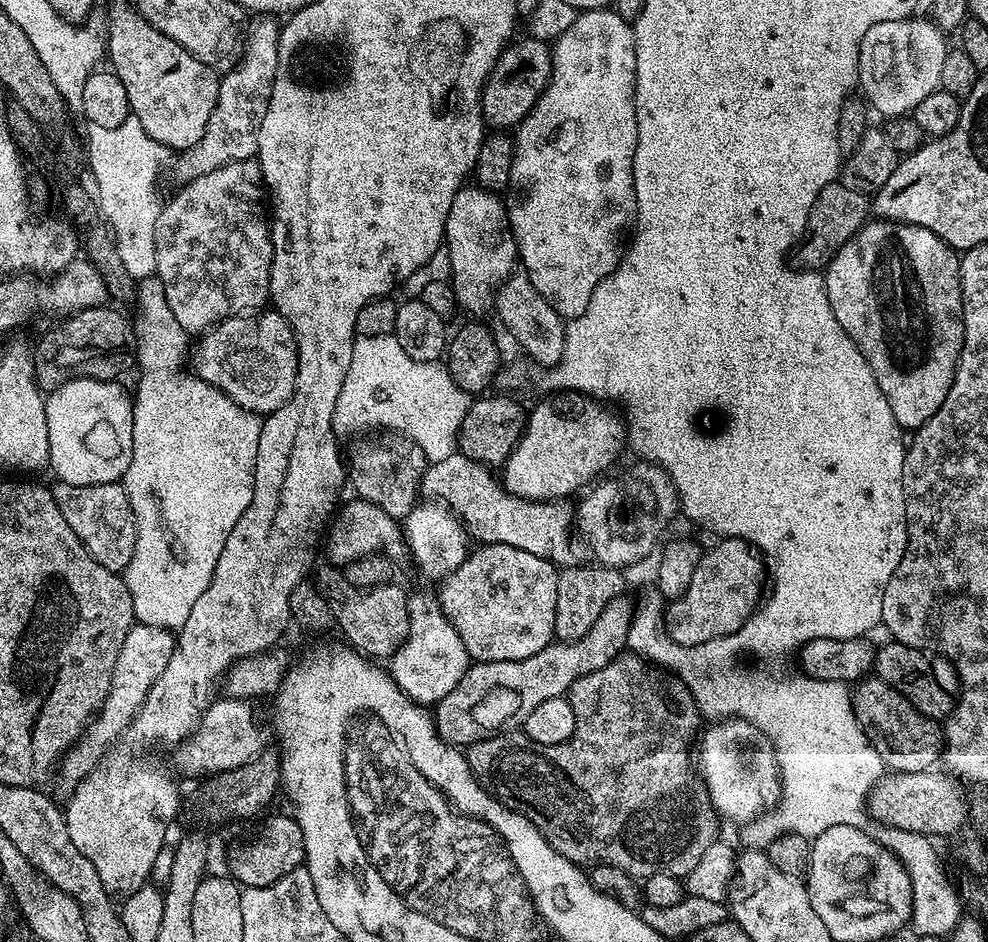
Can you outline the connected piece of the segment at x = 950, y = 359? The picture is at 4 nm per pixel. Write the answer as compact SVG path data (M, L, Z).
M883 218L869 219L832 255L823 273L830 310L850 334L850 342L862 350L862 358L874 370L894 418L905 430L926 423L946 402L964 341L964 307L960 285L960 256L930 230L913 224L897 224Z

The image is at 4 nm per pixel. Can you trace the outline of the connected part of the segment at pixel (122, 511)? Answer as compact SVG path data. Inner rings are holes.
M101 482L90 486L74 486L73 484L53 483L50 491L58 510L62 510L62 518L70 522L70 530L78 534L82 546L106 570L123 573L130 562L136 541L136 519L124 493L124 485L120 482Z

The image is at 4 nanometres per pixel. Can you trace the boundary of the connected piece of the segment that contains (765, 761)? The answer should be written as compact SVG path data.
M729 718L712 722L699 733L698 752L700 748L700 776L704 779L703 791L710 801L717 817L733 820L736 826L743 826L765 815L776 807L781 795L780 763L776 760L776 749L771 740L759 732L750 722Z

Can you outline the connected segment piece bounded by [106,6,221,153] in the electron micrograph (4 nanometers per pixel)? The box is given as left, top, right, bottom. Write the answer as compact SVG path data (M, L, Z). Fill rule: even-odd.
M132 6L116 8L109 16L106 56L109 61L112 59L111 71L115 72L126 88L131 115L138 122L142 122L142 130L146 130L146 134L150 134L150 138L154 138L154 142L158 142L169 150L182 153L202 140L206 124L218 100L221 77L218 75L217 69L198 62L198 58L194 58L194 54L190 54L190 50L178 46L178 42L174 42L174 38L168 38L166 34L162 34L154 26L150 26L148 19Z

